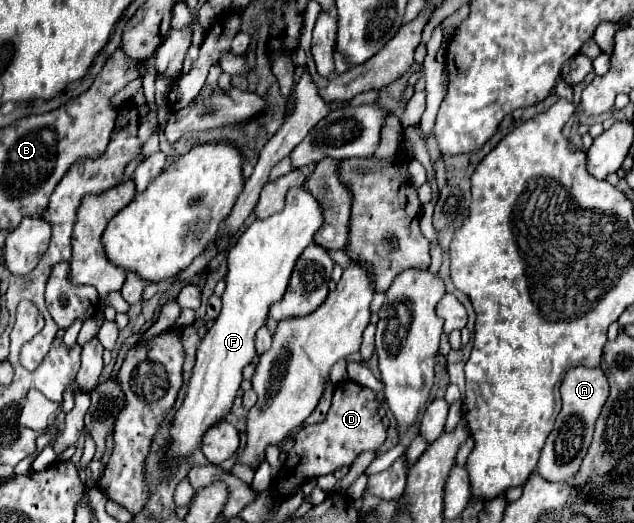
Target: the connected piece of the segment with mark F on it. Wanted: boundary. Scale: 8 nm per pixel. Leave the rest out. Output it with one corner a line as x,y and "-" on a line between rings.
296,188
288,192
286,198
286,206
280,214
272,214
264,220
254,220
246,232
236,240
236,244
228,250
226,262
228,262
228,274
226,274
226,290
222,294
222,312
216,318
214,326
206,332
206,336
202,338
202,342
198,344
196,350
196,364
186,388
186,398
182,402
182,406
176,410
168,434
170,440
166,444
166,456
164,456
164,466
168,470
168,476
176,472
176,468
196,452
196,448
202,446
202,438
206,436
206,432
216,426
218,422
224,420
224,416
230,412
236,392
240,390
242,384
242,370
258,356
256,354
256,346
254,346
254,338
260,326
266,324
268,318
268,310
270,304
274,304
276,300
280,300
286,292
290,274
294,270
294,264
298,260
298,256
304,252
304,248
308,244
314,242
314,234
316,230
322,226
324,218
322,218
322,210
318,206
318,200
306,192
304,188

